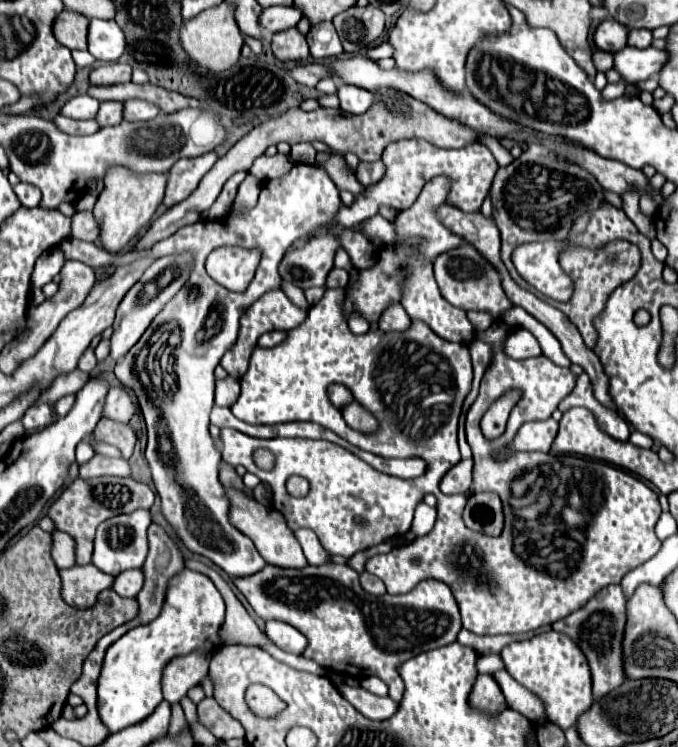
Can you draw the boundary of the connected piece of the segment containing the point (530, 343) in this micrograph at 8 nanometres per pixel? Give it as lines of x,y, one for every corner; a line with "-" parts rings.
515,327
505,341
505,353
513,359
529,359
529,357
539,357
541,347
531,331

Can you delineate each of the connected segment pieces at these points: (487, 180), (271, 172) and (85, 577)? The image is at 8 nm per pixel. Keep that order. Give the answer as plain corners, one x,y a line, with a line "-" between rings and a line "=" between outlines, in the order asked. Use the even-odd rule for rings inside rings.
414,138
389,143
389,147
385,147
385,151
383,151
383,163
387,167
387,175
379,183
371,185
365,191
365,195
357,195
357,199
351,207
343,207
337,213
337,221
341,225
355,227
357,223
363,223
365,219
377,215
377,209
381,205
409,209
417,201
421,187
437,175
445,175
451,181
447,205
457,207
461,211
469,211
469,213
479,211
483,199
489,193
491,181
499,169
493,153
479,142
471,143
461,149
443,149
=
262,155
253,161
247,173
257,177
259,181
267,181
273,177
283,177
294,164
295,162
288,155
=
75,565
59,571
61,575
61,597
71,607
91,607
97,595
111,587
113,577
99,571
95,565

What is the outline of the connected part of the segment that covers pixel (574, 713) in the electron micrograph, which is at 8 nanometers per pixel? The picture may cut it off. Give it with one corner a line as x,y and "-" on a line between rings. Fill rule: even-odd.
547,631
535,635
529,641
511,643
501,651
501,657
507,665
509,675
515,681
525,685
535,695
543,695
543,703
547,707
547,717
561,729
569,729
575,725
581,711
589,709
593,703
591,691
591,671
587,657
579,649
579,645
565,633

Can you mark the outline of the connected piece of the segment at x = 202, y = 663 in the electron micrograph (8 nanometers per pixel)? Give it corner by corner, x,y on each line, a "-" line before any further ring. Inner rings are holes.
193,651
189,655
175,657
163,669
163,699
169,703
177,703
181,697
185,697
187,691
208,674
211,656
211,653

